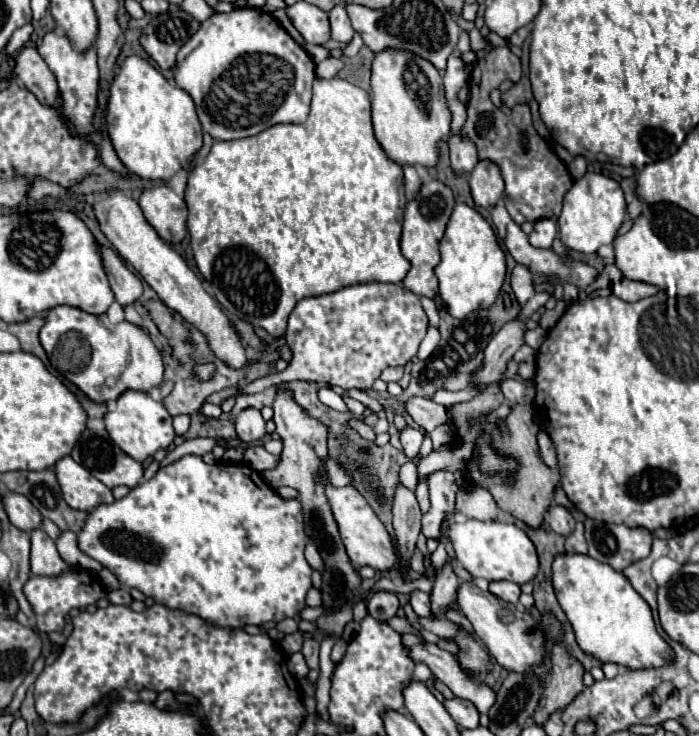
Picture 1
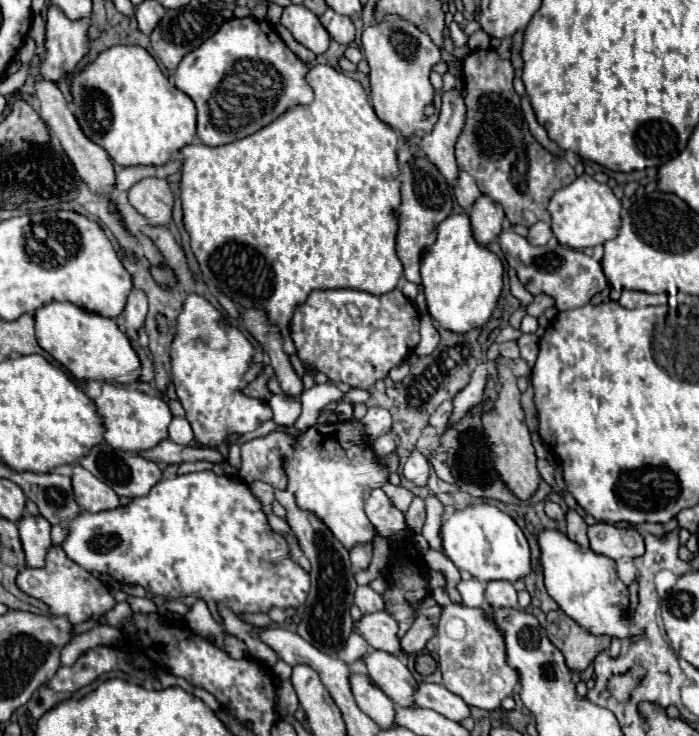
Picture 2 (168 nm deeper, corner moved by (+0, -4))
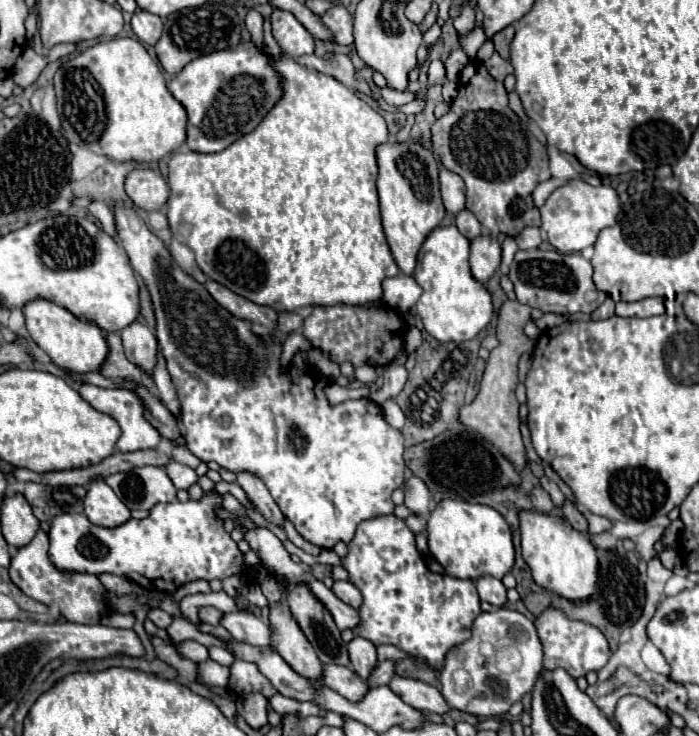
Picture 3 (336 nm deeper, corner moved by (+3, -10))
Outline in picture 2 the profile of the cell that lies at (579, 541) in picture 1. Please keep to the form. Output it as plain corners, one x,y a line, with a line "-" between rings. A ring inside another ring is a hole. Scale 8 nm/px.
568,509
566,513
566,523
568,523
568,537
572,537
572,541
576,541
580,547
588,547
588,535
586,535
586,521
574,511
574,509

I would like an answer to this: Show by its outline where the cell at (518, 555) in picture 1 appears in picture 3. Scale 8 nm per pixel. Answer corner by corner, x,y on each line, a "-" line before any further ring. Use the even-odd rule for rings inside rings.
443,499
429,515
429,551
443,565
445,573
457,579
479,579
485,575
503,579
515,565
515,547
505,519
487,505
461,499

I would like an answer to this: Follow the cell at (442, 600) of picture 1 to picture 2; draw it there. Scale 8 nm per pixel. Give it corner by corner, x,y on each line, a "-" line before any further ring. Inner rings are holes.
420,617
400,641
402,655
420,653
426,647
426,643
434,637
434,625
436,621
430,621
428,617

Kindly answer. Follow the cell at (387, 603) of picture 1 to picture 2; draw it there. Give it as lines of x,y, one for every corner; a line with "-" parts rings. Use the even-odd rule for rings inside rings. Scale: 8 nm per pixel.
368,585
356,589
356,593
354,593
354,603
358,605
358,609
360,609
362,613
374,613
374,611
382,611
382,609
384,609
382,597
380,597
376,591
372,591

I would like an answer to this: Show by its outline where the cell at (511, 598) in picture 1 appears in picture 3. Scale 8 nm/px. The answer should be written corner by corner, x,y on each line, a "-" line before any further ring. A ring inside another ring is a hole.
481,577
477,579
477,591
481,601
491,603
493,607
503,607
507,603
507,589
495,577

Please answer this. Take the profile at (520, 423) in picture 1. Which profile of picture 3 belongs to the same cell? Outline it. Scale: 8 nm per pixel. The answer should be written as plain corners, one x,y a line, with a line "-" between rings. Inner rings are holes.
505,301
501,311
499,311
499,327
497,327
497,337
499,337
499,347
491,351
491,357
487,361
483,381
481,381
481,391
475,397
475,401
467,407
461,407
459,419
465,427
471,427
485,435
511,463
517,471
525,469
527,457
525,457
525,447
519,431
519,401
515,399
515,387
517,387
517,361
523,353
533,351
535,343
525,337
523,325
531,319
531,307
517,303
517,301

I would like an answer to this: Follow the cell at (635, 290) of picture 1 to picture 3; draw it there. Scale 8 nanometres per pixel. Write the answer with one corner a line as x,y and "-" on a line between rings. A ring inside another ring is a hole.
649,297
649,299
641,299
635,303
617,303
615,313
619,317
651,317
651,315
663,315
665,313
665,305
663,299
659,297

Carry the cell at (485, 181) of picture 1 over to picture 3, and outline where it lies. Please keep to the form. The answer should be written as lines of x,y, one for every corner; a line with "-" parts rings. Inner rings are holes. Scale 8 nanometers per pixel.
483,233
471,241
469,265
475,279
479,279
481,283
487,283
487,279
493,273
497,273
499,263
501,263
501,245
495,235

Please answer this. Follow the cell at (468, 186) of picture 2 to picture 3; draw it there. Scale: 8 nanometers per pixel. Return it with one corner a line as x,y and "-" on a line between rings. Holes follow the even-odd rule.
463,209
455,215
455,225
457,229
467,237
467,239
475,239
477,235
481,235
481,223
477,221
477,217
469,211
469,209

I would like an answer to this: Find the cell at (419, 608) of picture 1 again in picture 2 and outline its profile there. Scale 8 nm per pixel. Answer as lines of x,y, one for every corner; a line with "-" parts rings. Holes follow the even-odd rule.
390,487
388,489
388,499
392,501
392,505
394,507
398,507
402,513
406,513
408,511
408,507
410,507
410,503
412,503
412,499
414,499
414,495
408,491
408,489
398,489
398,487

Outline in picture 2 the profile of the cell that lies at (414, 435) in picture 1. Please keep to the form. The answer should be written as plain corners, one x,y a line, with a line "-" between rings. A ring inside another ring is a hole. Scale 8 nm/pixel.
412,451
410,459
402,465
402,473
414,485
420,485
420,487
426,485
428,483
428,459
422,453

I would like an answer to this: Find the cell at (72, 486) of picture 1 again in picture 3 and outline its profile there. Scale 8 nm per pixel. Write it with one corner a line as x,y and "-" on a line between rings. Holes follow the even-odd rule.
103,479
89,483
83,505
89,521
99,527
117,527
131,517
129,509
117,499

